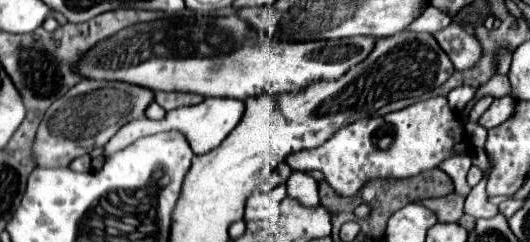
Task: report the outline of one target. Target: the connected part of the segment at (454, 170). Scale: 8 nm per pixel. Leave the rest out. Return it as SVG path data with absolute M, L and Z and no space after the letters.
M469 154L453 156L453 158L445 160L439 168L453 178L455 188L457 188L457 192L461 192L461 196L467 196L467 194L471 192L471 186L469 186L467 180L465 180L465 176L467 176L467 172L469 172L469 168L471 168L471 156L469 156Z

